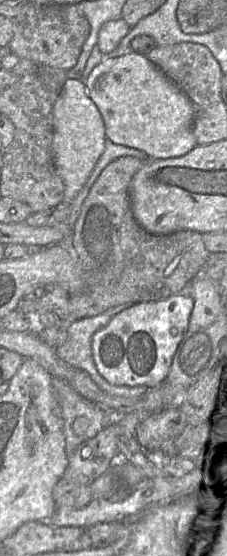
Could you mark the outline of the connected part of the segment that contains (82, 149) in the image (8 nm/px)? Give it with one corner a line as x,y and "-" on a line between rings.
81,79
66,80
53,106
53,126
52,157
56,171
64,183
62,203
70,206
104,152
106,139
102,115
89,97
85,83

